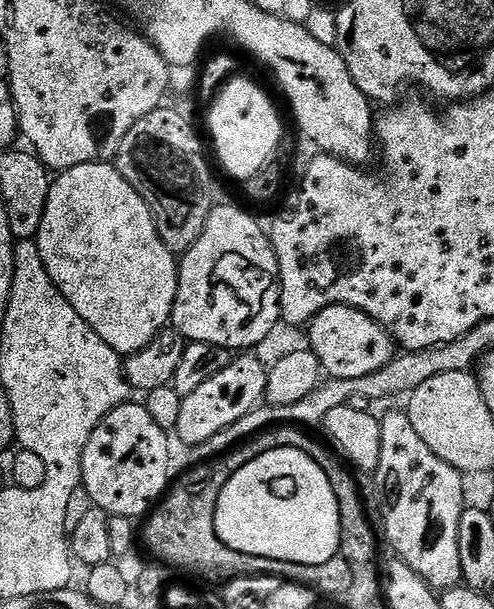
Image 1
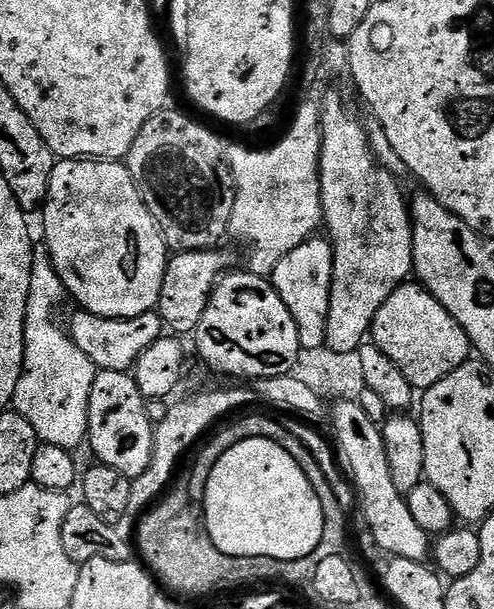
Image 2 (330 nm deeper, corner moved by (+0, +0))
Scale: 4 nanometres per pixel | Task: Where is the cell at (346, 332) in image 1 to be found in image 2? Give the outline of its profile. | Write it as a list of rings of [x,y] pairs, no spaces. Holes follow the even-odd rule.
[[[419,282],[401,284],[398,290],[394,290],[394,294],[390,294],[390,298],[386,298],[386,302],[382,302],[382,310],[374,314],[370,340],[378,346],[378,350],[382,350],[382,354],[386,354],[386,358],[390,358],[390,362],[394,362],[394,366],[398,366],[398,370],[402,370],[402,374],[406,374],[406,382],[410,382],[416,390],[423,390],[442,382],[446,374],[454,374],[454,370],[458,370],[458,366],[467,362],[474,352],[466,330],[458,326],[458,322],[449,314],[446,306],[442,306],[442,302],[431,296]]]

